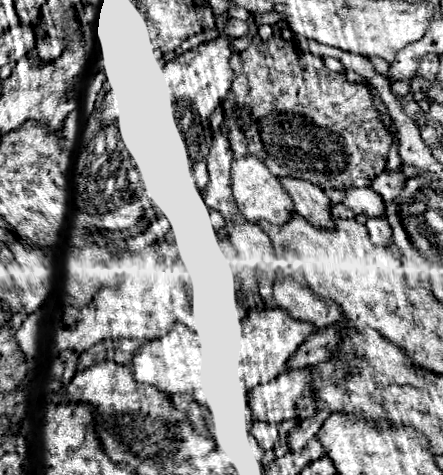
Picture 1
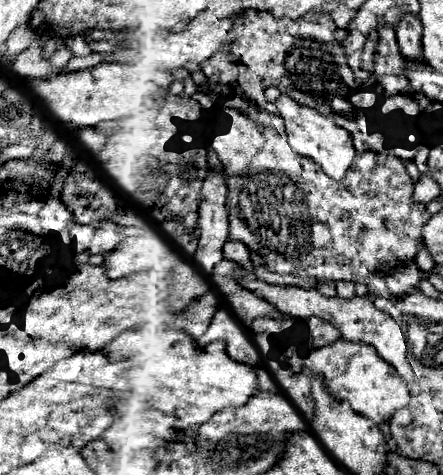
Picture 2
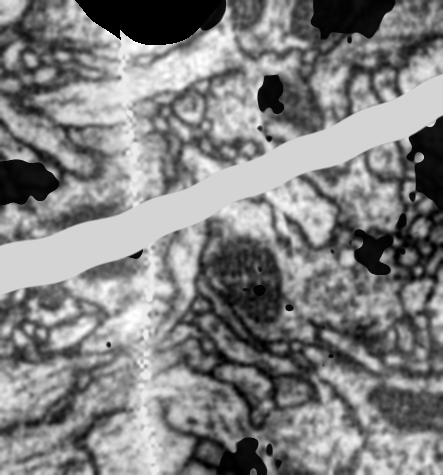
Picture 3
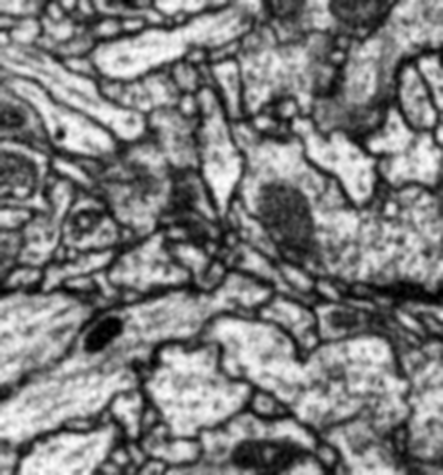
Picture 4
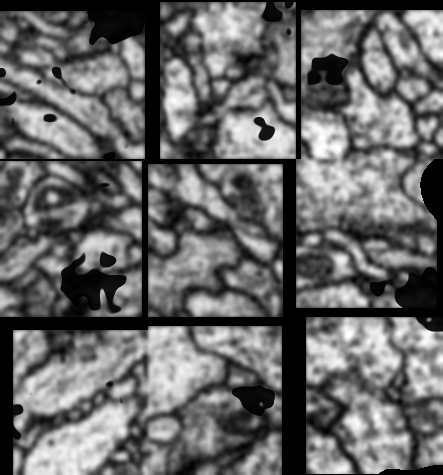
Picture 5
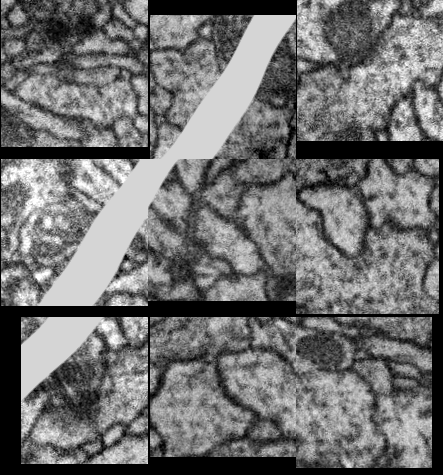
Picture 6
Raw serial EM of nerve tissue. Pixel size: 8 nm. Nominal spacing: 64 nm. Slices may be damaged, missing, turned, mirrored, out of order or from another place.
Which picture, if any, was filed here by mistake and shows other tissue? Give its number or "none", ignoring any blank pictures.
none

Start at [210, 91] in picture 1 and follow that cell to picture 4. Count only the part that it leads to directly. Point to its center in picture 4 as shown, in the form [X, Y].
[396, 244]

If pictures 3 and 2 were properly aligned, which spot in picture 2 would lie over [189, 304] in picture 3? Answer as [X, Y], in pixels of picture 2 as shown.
[220, 252]

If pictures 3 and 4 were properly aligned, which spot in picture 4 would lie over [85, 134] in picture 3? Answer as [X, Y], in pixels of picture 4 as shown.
[121, 89]

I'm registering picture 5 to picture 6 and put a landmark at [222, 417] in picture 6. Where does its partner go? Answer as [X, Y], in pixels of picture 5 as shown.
[202, 370]

